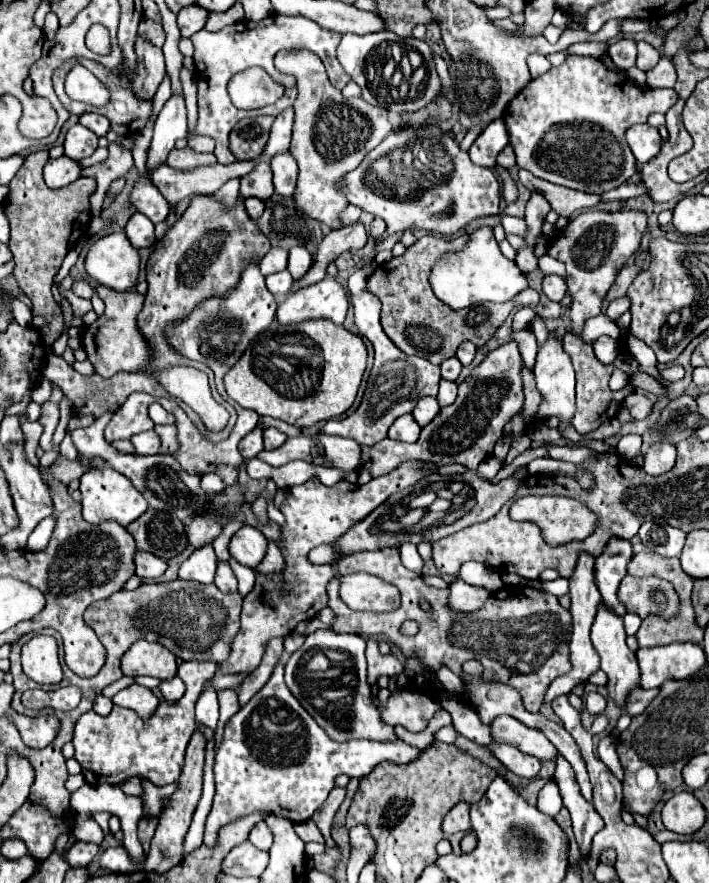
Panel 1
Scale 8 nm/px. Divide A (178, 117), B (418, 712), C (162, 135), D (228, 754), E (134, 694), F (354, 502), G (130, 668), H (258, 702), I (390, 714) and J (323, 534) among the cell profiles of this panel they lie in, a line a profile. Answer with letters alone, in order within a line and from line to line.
A C
B I
D H
E
F J
G

